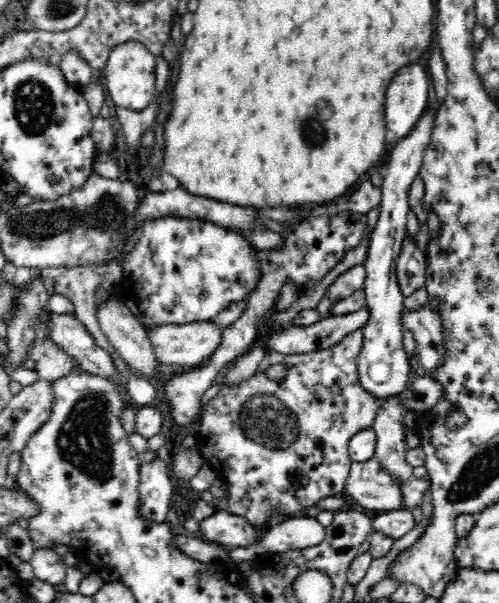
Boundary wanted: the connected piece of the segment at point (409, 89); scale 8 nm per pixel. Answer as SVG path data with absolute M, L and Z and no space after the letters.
M423 65L401 67L385 95L385 123L396 139L404 138L429 101L429 77Z

